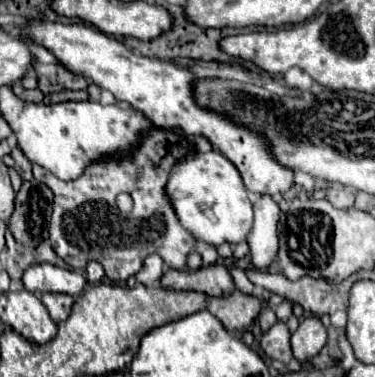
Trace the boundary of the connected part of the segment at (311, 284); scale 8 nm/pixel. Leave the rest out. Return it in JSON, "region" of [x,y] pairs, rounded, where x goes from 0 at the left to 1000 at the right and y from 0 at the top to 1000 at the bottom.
{"region":[[[659,708],[653,729],[669,751],[701,761],[707,772],[739,777],[760,793],[797,804],[813,825],[835,836],[867,836],[893,825],[925,825],[931,814],[931,767],[936,745],[915,745],[904,756],[872,751],[861,740],[803,735],[792,745],[771,745],[755,729],[728,729],[712,719],[691,719],[680,708]]]}

